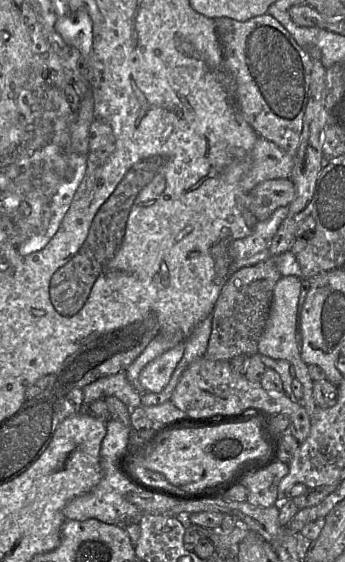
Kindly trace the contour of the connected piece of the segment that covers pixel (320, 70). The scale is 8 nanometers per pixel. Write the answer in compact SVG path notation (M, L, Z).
M318 47L309 48L308 53L313 57L313 66L310 77L309 99L304 115L302 134L295 155L295 164L291 175L291 180L295 186L295 197L289 205L287 217L279 226L270 243L269 252L271 256L277 256L291 250L297 239L295 234L299 224L310 215L316 180L323 165L326 163L326 158L322 150L324 128L328 120L328 113L324 106L326 97L326 68L320 60Z

